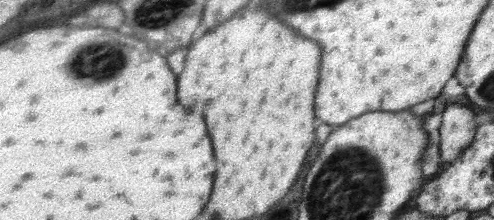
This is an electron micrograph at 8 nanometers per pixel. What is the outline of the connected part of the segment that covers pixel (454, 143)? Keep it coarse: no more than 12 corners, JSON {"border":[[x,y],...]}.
{"border":[[448,104],[442,112],[440,157],[454,162],[472,142],[474,111]]}

